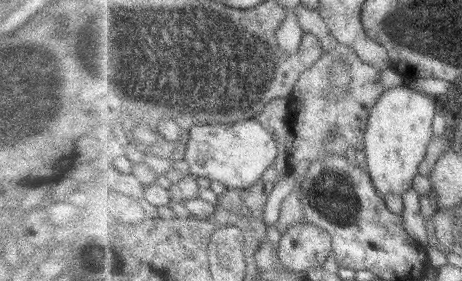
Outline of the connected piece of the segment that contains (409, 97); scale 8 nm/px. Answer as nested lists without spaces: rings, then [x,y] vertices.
[[[398,86],[386,89],[376,102],[366,132],[366,166],[384,199],[392,193],[404,195],[414,187],[414,179],[421,173],[420,166],[435,139],[432,125],[438,113],[436,99],[410,87]]]

